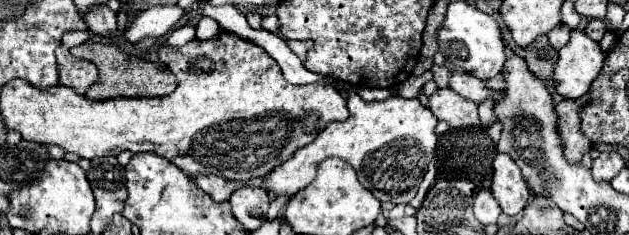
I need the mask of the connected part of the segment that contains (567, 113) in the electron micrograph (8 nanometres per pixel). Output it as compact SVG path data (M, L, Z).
M563 99L555 105L557 113L557 133L563 143L563 153L569 163L579 163L583 155L591 149L591 143L583 137L581 133L581 119L577 115L577 109L585 103L587 99L577 99L569 101Z

